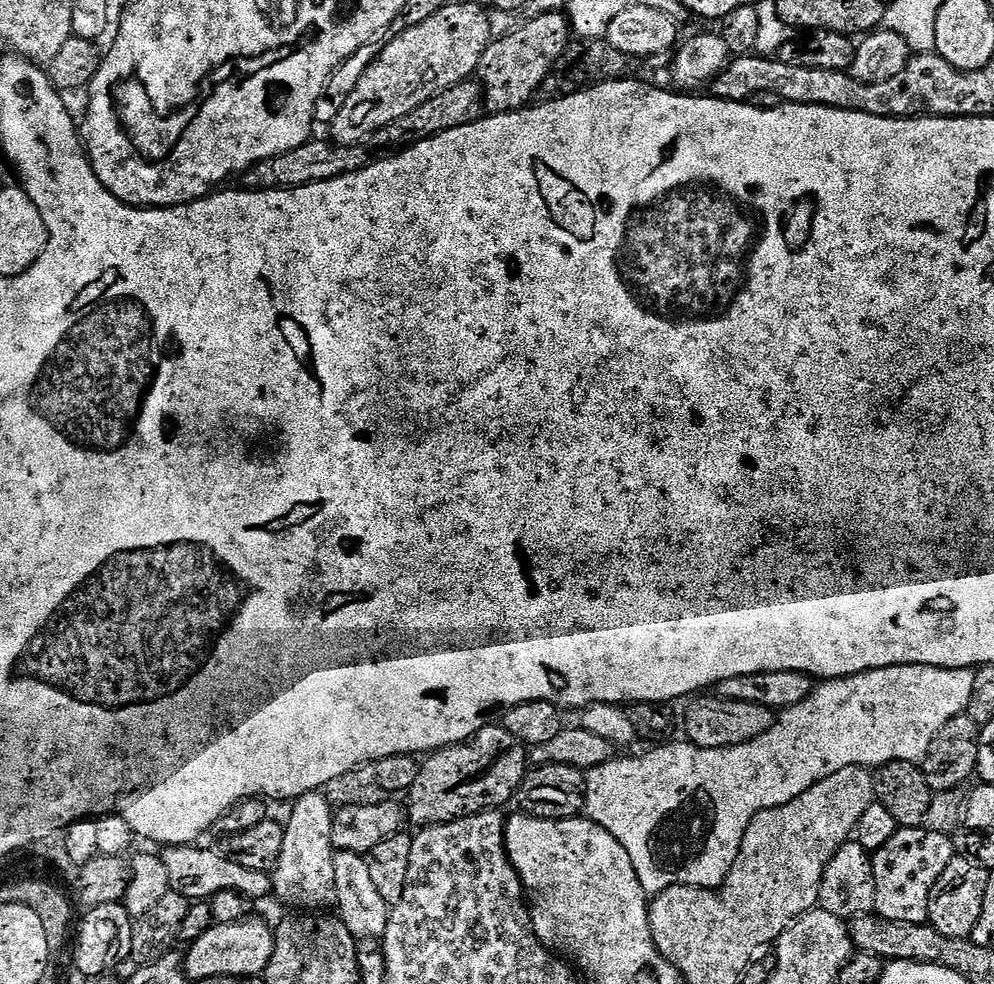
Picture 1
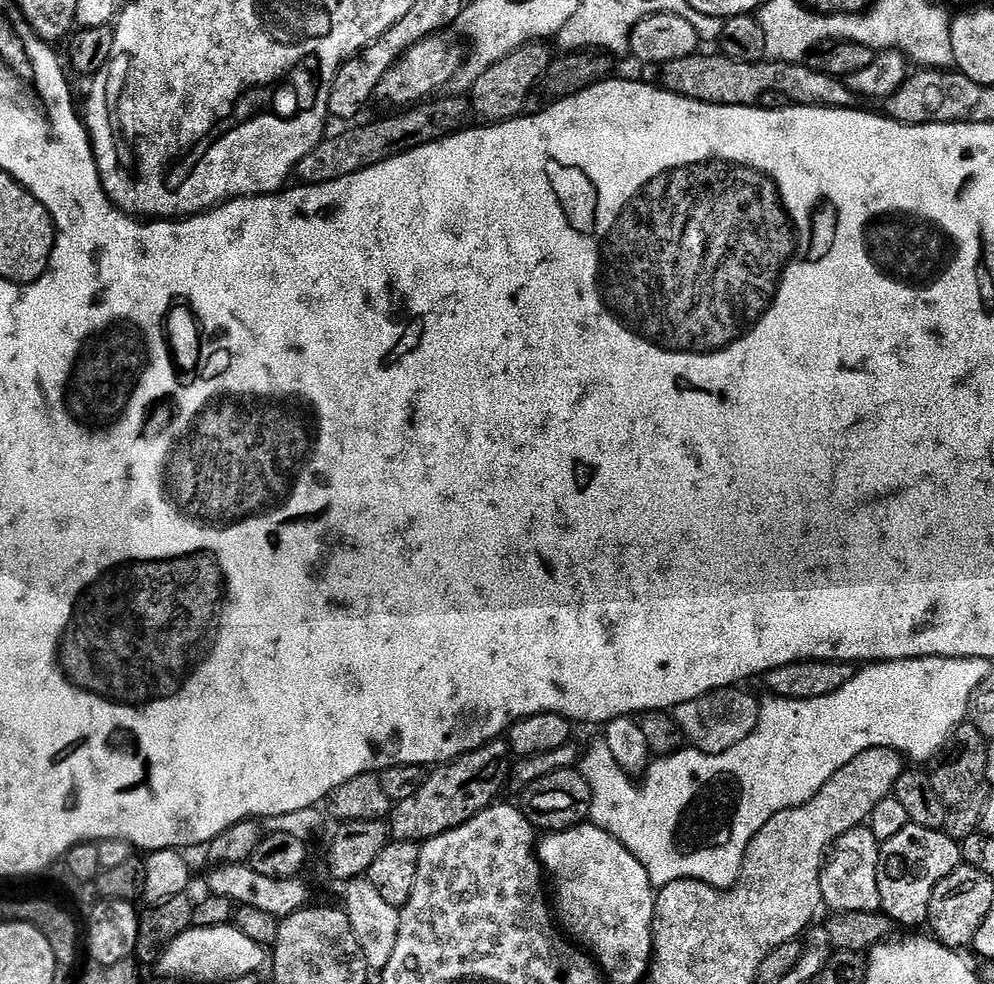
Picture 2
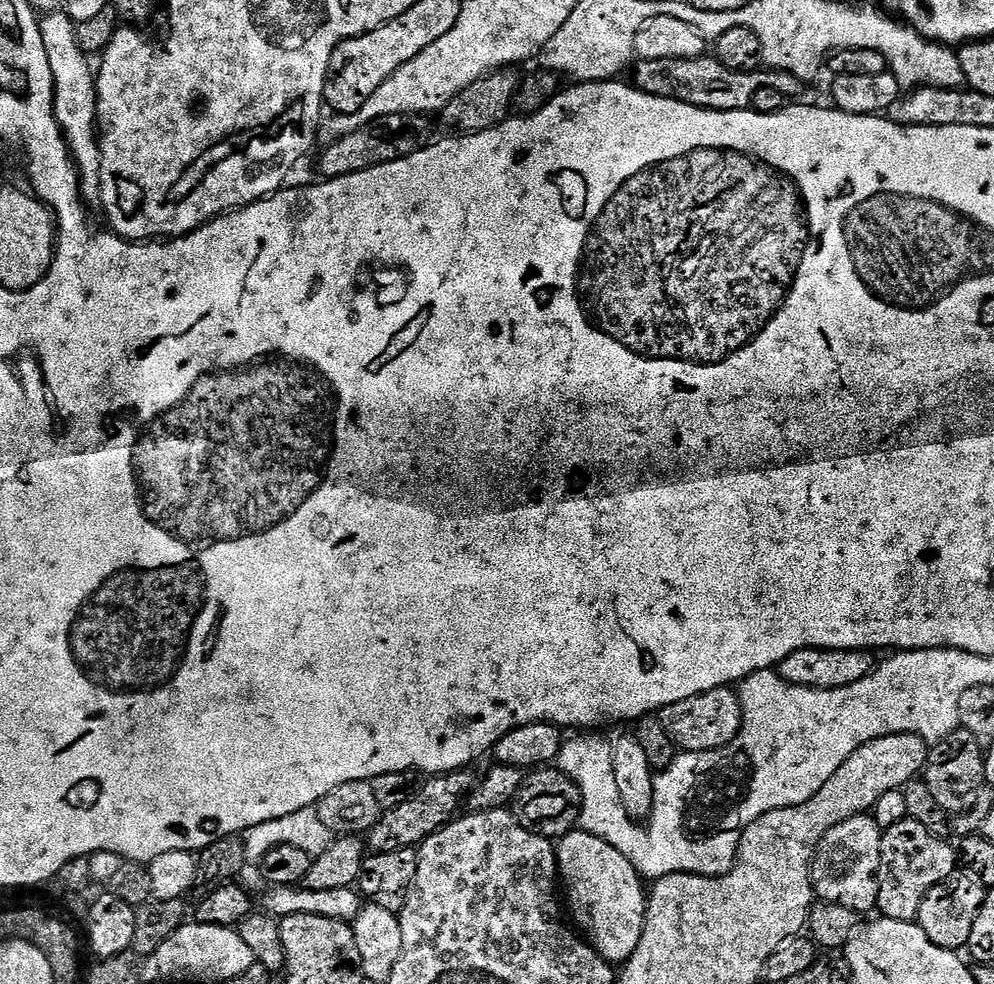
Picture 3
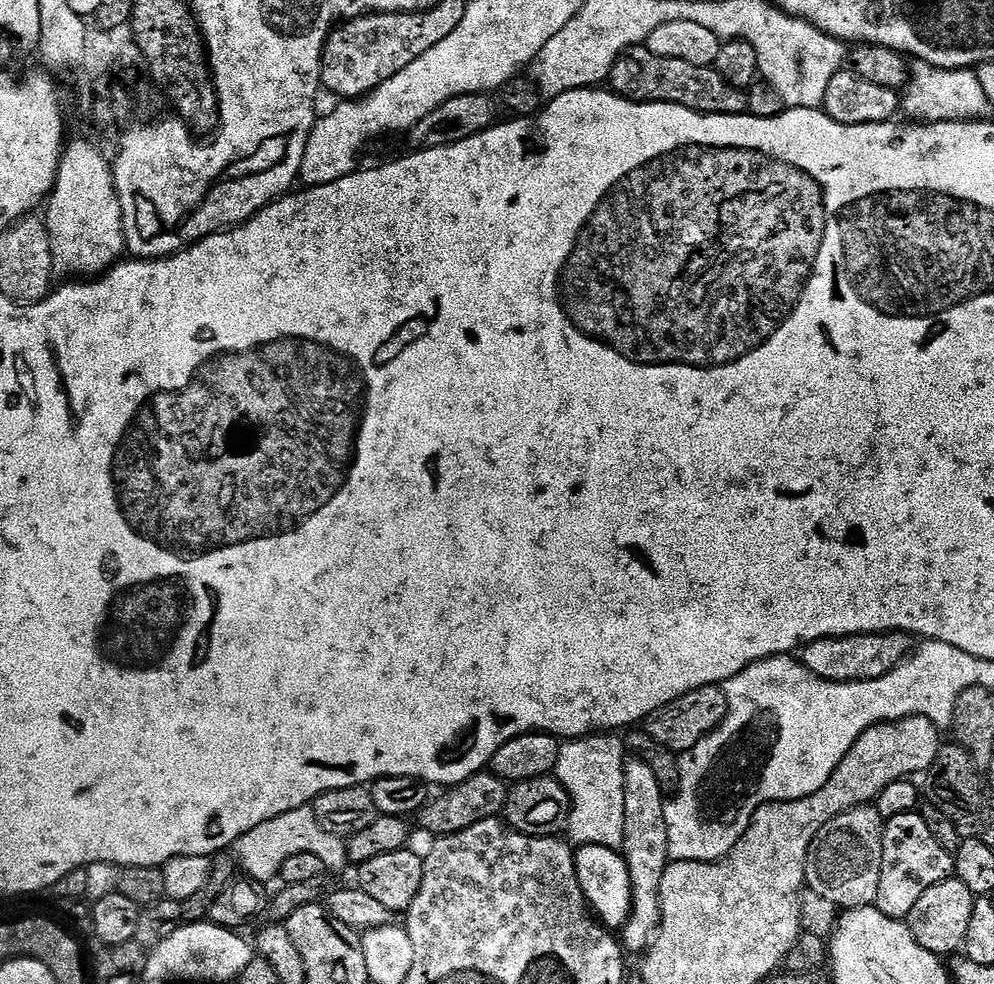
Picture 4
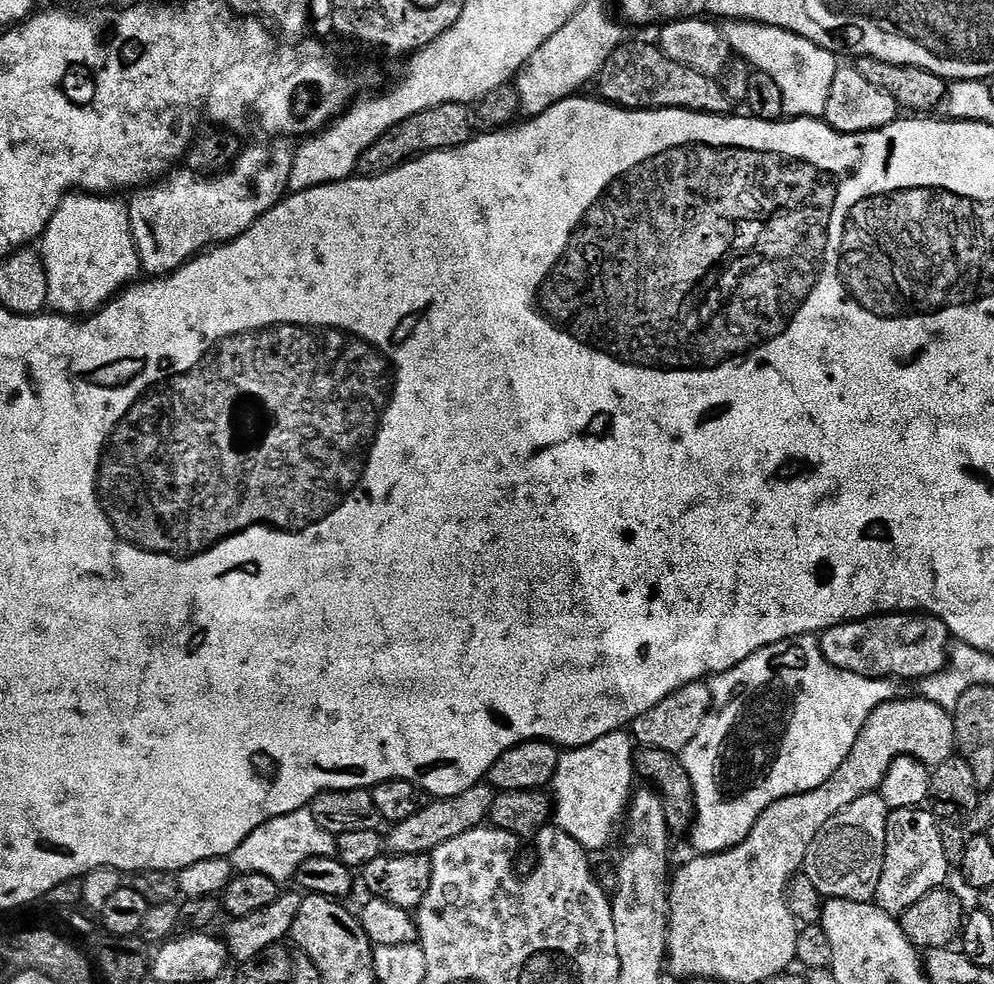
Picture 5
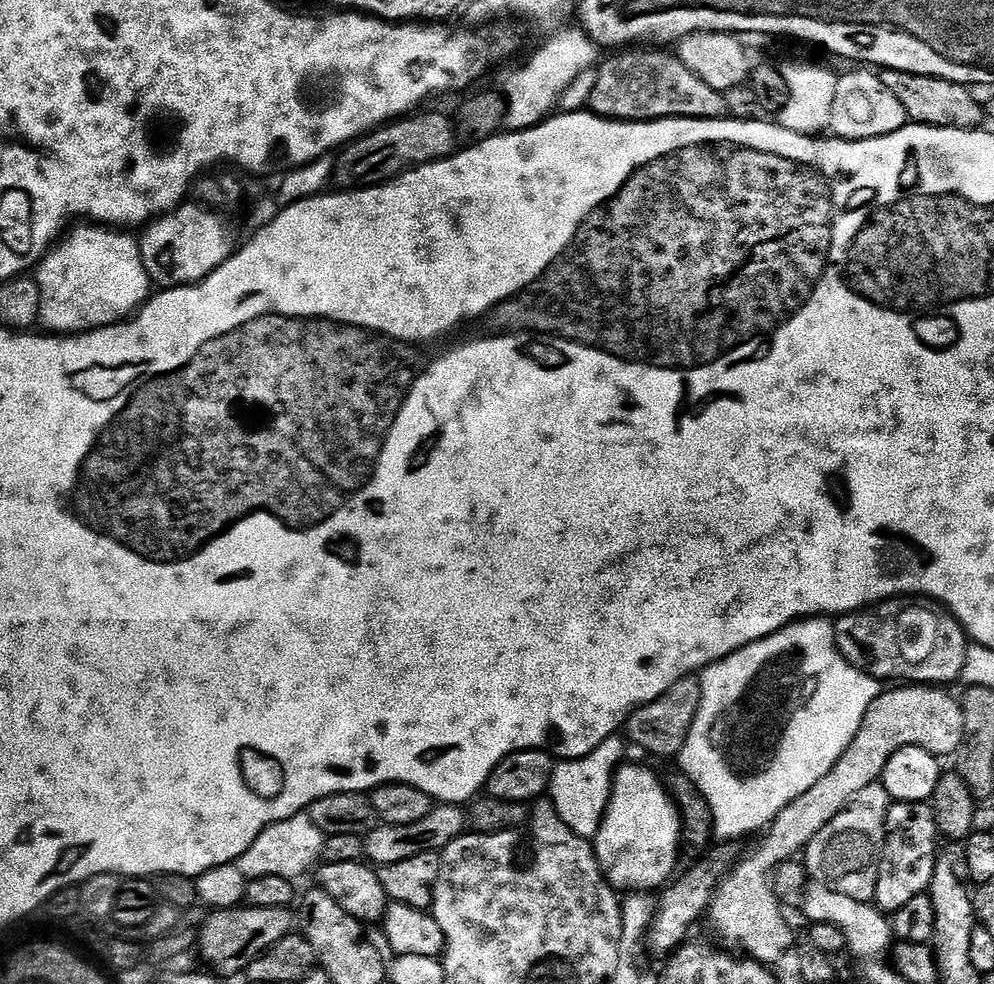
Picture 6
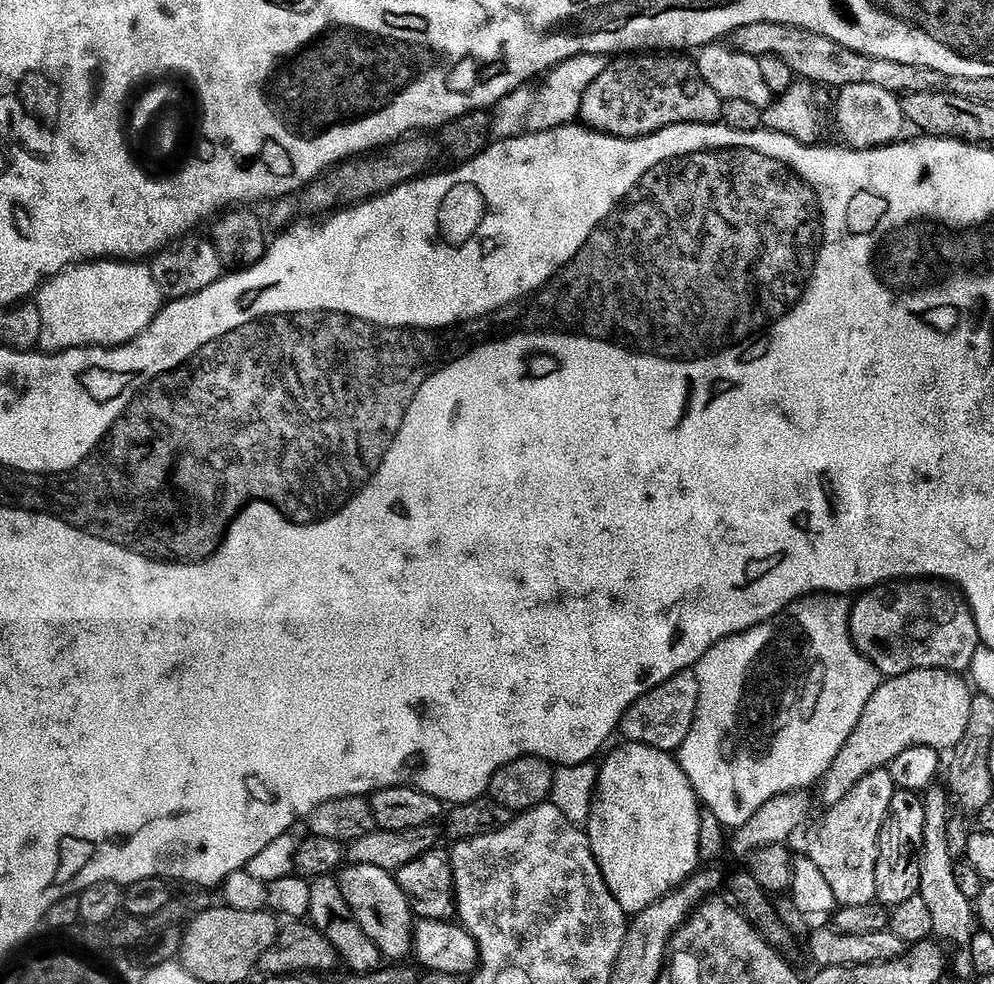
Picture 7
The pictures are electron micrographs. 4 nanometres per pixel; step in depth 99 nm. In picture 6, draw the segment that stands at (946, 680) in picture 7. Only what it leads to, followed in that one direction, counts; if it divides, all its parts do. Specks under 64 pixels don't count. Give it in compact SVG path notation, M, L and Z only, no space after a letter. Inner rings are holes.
M922 684L893 688L896 688L893 692L881 691L870 710L866 710L866 718L862 718L862 726L858 726L854 742L846 746L842 758L834 762L826 778L819 779L810 790L806 790L806 794L794 798L786 810L777 814L759 837L760 845L749 856L747 853L720 881L706 916L709 921L712 919L713 930L725 940L725 945L733 944L728 946L765 966L776 966L794 948L792 928L784 917L785 909L774 894L772 885L772 874L777 866L799 857L814 834L818 834L826 822L838 818L858 790L866 790L866 786L877 783L891 755L900 747L922 747L939 758L959 753L960 743L964 740L964 715L959 699L948 693L951 691Z

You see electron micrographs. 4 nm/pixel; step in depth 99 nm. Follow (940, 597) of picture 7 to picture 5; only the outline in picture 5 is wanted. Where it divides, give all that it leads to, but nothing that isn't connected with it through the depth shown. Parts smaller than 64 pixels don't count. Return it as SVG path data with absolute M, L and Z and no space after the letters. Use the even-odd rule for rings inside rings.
M894 612L886 616L868 616L865 620L851 620L830 626L819 633L820 649L838 670L869 676L872 680L897 678L919 682L938 674L948 663L950 633L937 616Z

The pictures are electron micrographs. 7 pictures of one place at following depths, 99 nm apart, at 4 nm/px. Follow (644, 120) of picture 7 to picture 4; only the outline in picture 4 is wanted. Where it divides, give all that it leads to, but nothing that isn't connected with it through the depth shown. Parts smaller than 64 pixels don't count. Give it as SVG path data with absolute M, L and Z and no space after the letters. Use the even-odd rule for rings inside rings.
M646 46L627 48L614 62L607 78L611 91L626 100L635 100L637 104L673 104L702 112L705 116L738 116L748 111L748 94L745 89L735 88L726 82L716 67L693 66L691 62L682 62L682 58L658 58Z

